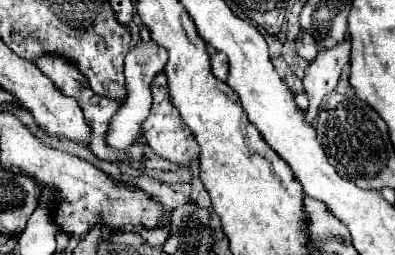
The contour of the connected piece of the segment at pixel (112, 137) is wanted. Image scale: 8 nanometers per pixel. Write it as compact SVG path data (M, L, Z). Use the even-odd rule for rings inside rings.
M138 42L134 50L128 52L126 56L126 100L122 102L120 110L112 116L106 132L106 146L114 150L130 150L130 146L140 138L142 122L150 114L152 108L152 78L162 72L162 66L166 64L166 50L162 50L158 44L150 42Z

